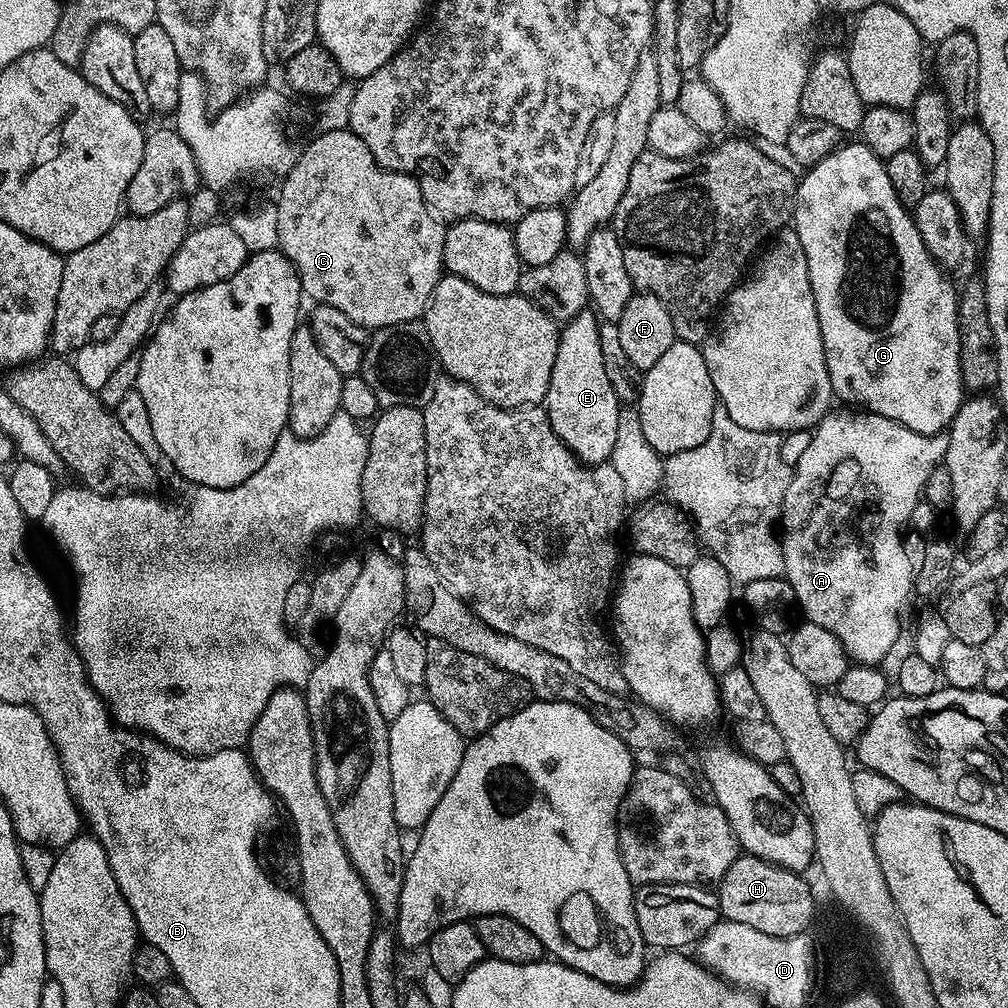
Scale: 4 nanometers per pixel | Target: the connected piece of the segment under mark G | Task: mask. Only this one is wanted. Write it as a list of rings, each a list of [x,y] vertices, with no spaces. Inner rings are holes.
[[[863,142],[856,144],[841,143],[840,147],[830,153],[822,162],[811,165],[796,185],[796,211],[794,227],[798,242],[806,254],[806,266],[810,270],[810,286],[814,290],[814,302],[818,310],[818,326],[822,330],[822,346],[826,358],[826,370],[830,374],[832,391],[845,400],[845,405],[872,412],[875,416],[885,416],[918,434],[934,436],[943,433],[958,414],[961,404],[966,399],[966,389],[960,373],[960,339],[958,338],[958,288],[952,285],[947,271],[936,263],[935,258],[926,250],[922,234],[912,221],[912,212],[904,207],[898,198],[894,186],[890,186],[890,174],[886,174],[884,160],[874,154]]]

